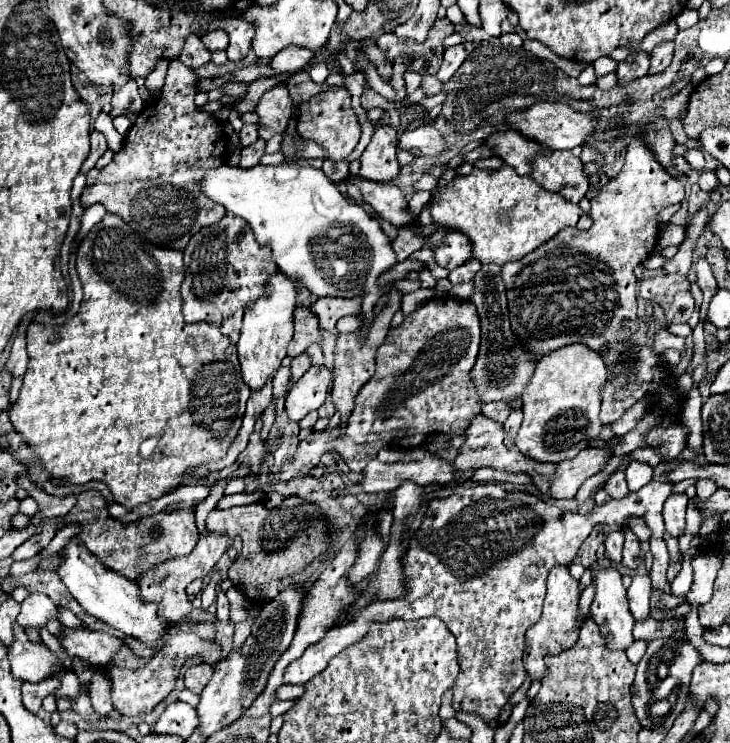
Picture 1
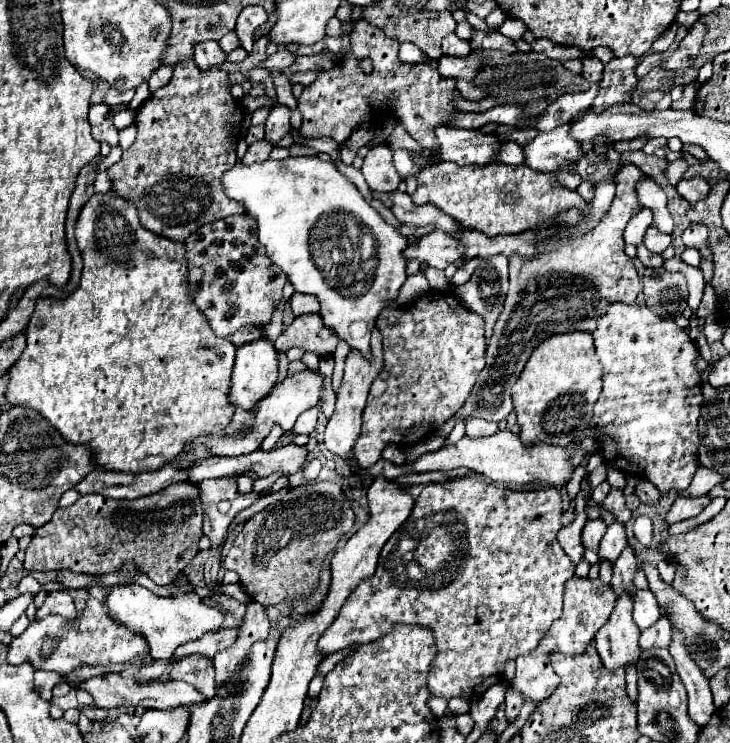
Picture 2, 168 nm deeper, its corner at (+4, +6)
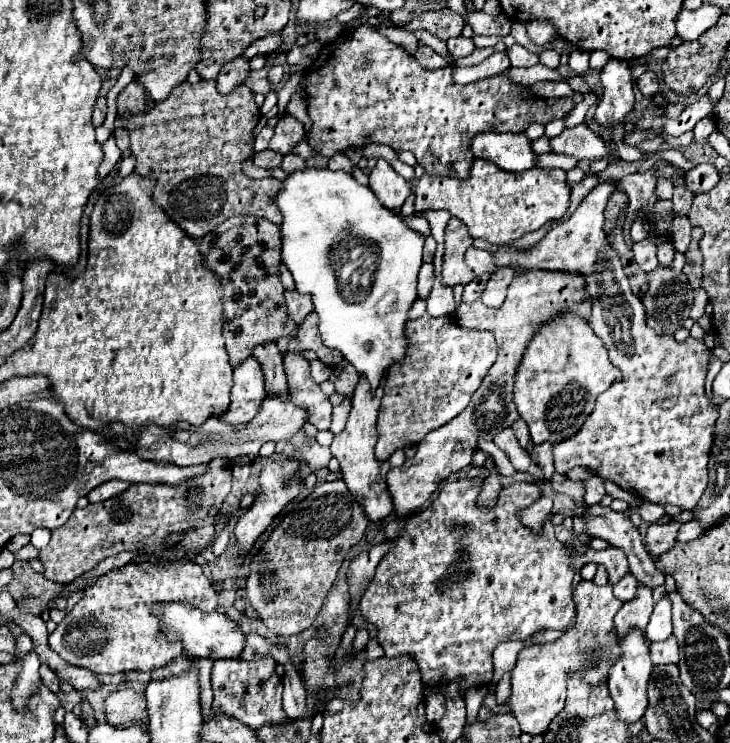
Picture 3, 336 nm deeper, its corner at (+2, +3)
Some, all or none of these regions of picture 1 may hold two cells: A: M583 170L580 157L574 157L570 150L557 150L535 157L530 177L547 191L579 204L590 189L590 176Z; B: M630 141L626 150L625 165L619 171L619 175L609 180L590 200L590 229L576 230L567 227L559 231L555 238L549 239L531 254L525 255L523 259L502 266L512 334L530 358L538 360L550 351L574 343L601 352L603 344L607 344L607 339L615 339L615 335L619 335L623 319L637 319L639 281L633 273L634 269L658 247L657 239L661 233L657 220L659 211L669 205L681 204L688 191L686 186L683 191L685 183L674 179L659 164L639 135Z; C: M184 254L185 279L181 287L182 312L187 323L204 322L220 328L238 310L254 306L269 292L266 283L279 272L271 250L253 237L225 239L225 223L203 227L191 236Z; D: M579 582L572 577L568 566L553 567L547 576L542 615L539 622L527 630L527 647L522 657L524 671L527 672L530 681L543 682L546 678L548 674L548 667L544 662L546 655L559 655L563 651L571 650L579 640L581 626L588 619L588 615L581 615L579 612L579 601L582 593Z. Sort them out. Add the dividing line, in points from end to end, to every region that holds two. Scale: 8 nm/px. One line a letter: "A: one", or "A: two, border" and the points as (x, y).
A: one
B: one
C: one
D: one

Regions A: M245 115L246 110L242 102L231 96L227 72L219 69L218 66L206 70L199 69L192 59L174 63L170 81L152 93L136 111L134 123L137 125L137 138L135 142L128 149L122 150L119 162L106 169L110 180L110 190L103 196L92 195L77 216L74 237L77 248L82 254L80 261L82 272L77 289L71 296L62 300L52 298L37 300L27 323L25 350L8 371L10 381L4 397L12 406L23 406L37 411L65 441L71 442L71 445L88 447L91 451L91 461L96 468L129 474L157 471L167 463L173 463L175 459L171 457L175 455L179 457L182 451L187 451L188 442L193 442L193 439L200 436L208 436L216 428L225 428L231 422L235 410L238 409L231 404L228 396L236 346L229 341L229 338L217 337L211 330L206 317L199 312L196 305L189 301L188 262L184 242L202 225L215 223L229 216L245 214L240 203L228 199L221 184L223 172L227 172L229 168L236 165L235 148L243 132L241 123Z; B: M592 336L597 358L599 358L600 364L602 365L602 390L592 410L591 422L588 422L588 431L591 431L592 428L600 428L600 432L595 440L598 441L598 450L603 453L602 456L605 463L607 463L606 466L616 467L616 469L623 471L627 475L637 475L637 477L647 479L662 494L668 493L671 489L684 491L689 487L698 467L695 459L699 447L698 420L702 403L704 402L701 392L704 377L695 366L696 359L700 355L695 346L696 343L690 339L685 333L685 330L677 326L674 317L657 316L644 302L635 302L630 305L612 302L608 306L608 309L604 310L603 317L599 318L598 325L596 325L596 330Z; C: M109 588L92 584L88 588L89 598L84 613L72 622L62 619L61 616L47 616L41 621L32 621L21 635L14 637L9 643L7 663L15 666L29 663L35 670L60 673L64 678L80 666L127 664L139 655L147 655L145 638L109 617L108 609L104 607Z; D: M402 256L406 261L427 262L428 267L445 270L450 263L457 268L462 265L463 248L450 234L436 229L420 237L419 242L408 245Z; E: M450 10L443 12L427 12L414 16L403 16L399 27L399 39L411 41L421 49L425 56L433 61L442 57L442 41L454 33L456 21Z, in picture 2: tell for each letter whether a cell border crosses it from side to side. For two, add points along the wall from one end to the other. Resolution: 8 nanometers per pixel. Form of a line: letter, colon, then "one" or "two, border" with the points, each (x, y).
A: two, border (109, 191), (127, 200), (136, 210), (138, 220), (147, 229), (161, 236), (183, 242)
B: one
C: one
D: one
E: one

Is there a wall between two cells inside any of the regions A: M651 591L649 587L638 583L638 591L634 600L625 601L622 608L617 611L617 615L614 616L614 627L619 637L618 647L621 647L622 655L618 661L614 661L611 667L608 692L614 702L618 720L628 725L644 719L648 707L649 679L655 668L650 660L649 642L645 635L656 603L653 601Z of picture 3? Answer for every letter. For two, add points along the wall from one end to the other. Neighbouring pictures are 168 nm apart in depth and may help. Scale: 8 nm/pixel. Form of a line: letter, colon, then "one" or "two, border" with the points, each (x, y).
A: two, border (644, 634), (637, 627), (634, 627), (619, 638)

